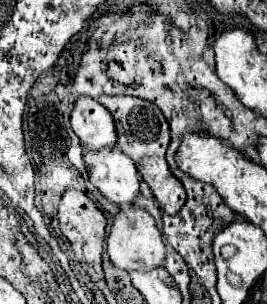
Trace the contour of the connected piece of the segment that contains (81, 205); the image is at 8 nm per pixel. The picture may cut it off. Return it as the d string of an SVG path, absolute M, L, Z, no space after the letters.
M67 189L59 201L59 209L57 209L57 221L61 221L61 231L63 235L69 239L79 263L83 265L83 269L87 271L87 275L91 277L91 281L99 287L105 285L103 279L103 269L101 269L101 251L103 251L103 239L105 239L105 215L97 209L97 205L83 193L77 189Z

